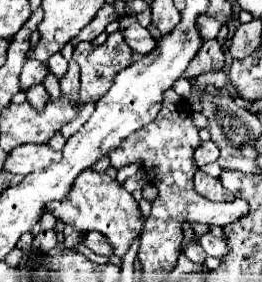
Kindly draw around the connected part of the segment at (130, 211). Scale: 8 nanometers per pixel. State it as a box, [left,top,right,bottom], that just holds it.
[47,169,143,257]

